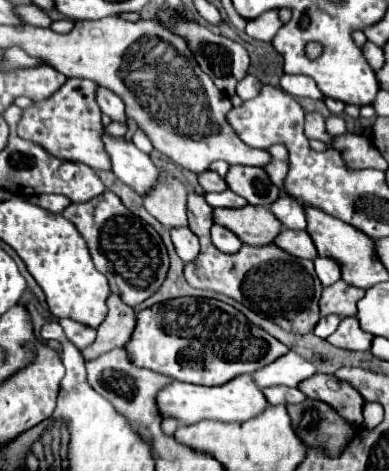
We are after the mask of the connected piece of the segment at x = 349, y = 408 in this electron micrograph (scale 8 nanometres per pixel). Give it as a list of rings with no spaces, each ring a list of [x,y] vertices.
[[[316,373],[310,379],[304,379],[298,389],[312,399],[320,399],[324,403],[328,403],[330,407],[334,407],[338,411],[338,415],[342,415],[352,427],[360,427],[362,425],[362,405],[364,399],[362,395],[350,387],[348,383],[336,379],[334,375],[322,375]]]

